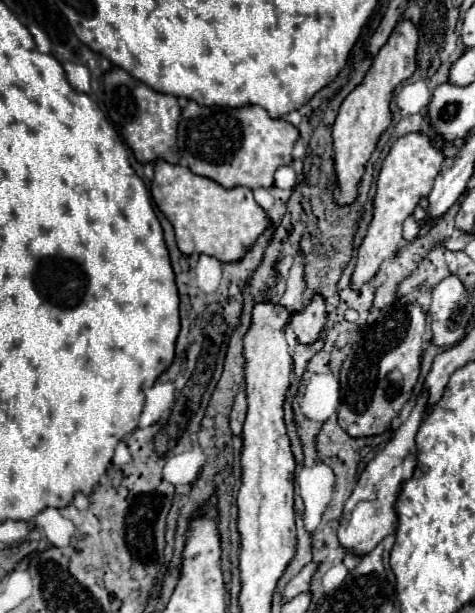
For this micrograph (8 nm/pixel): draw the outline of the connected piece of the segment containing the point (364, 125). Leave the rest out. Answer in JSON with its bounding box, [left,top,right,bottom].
[333,20,419,206]

